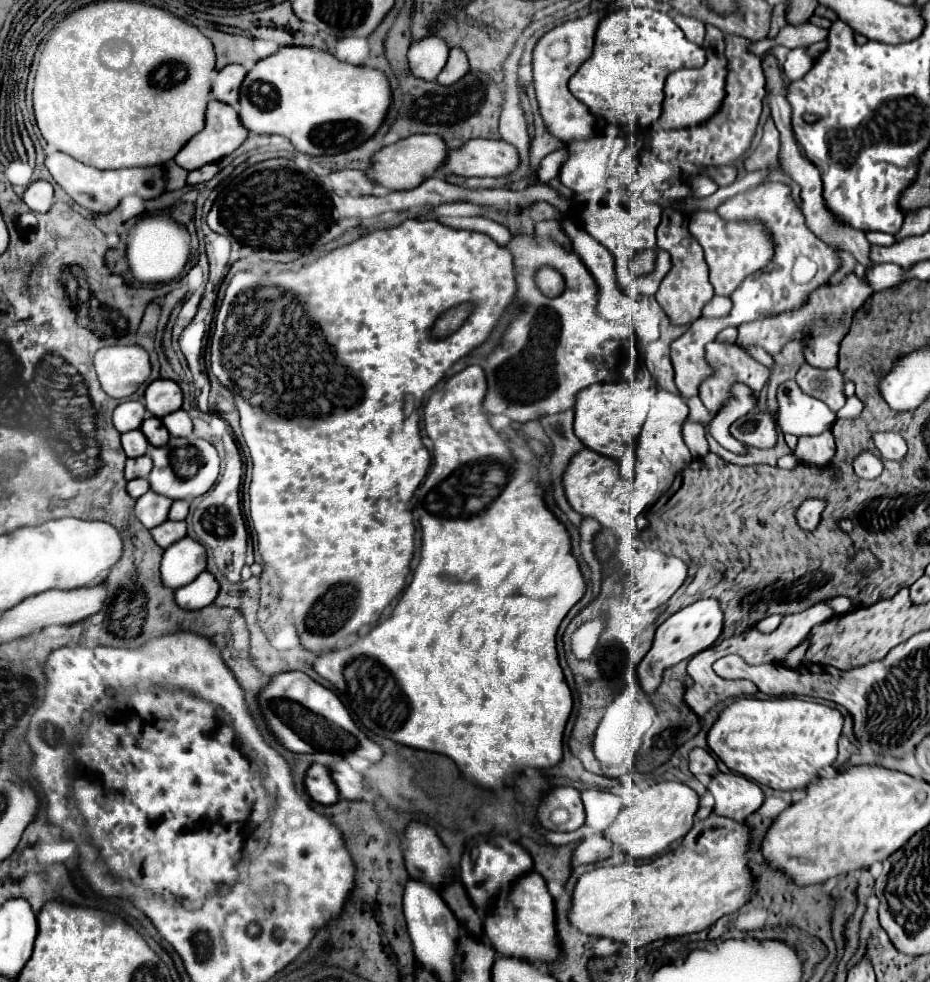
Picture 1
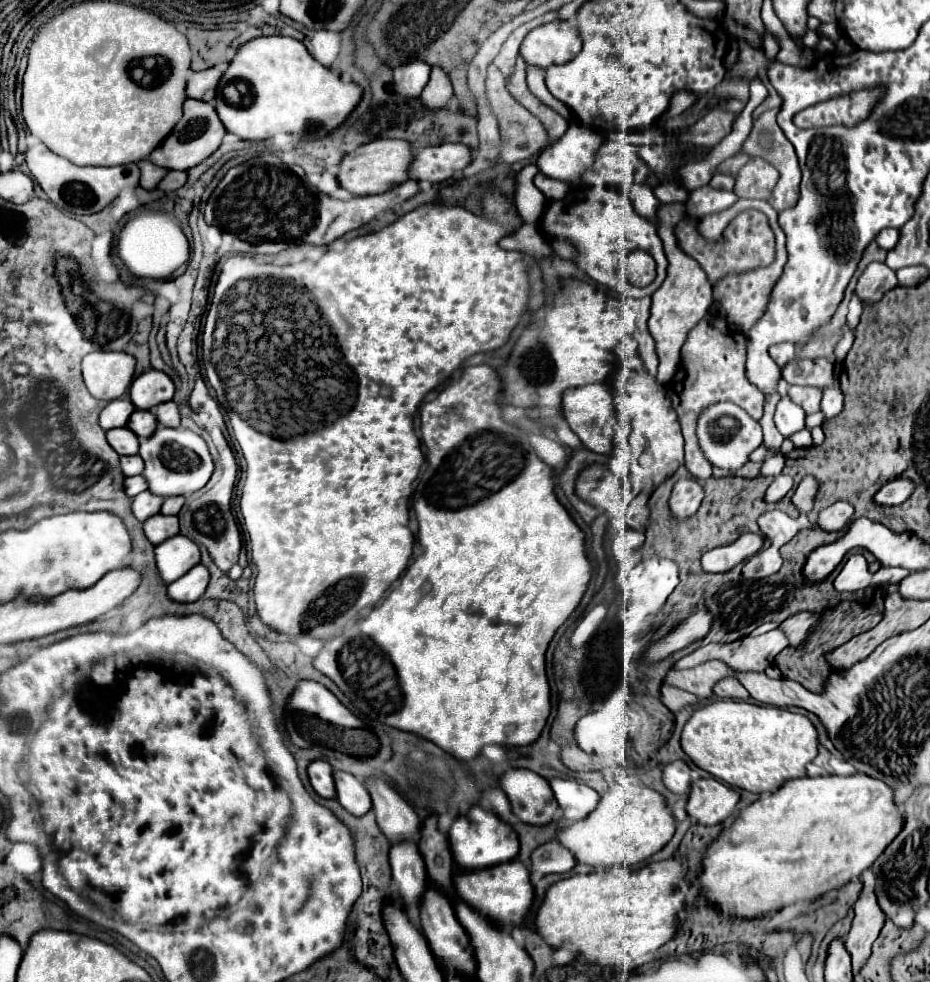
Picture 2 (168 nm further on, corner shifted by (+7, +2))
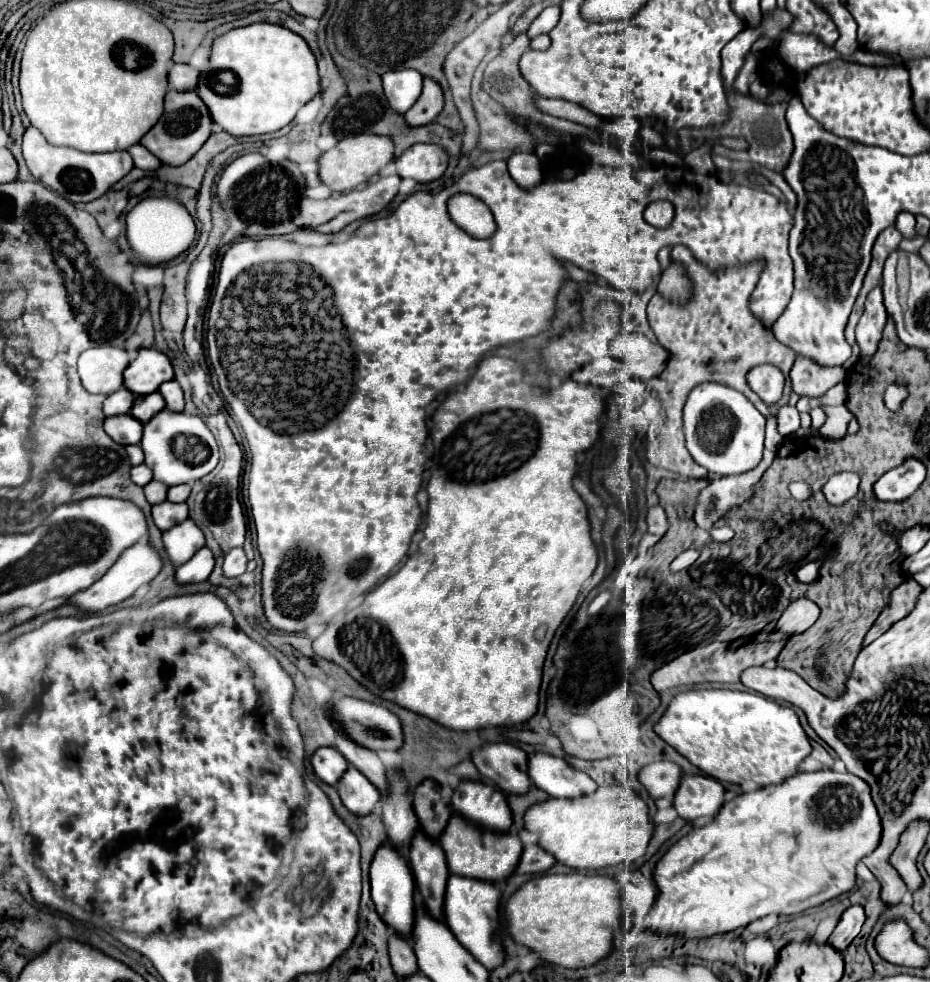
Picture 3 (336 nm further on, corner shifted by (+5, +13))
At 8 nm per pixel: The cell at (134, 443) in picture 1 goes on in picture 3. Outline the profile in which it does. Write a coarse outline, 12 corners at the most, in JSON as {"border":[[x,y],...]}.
{"border":[[130,414],[106,418],[104,430],[122,446],[140,444],[142,422]]}

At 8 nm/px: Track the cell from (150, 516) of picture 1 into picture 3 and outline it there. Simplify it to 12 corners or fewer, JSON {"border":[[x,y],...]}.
{"border":[[156,480],[144,486],[146,500],[160,504],[166,500],[168,486]]}

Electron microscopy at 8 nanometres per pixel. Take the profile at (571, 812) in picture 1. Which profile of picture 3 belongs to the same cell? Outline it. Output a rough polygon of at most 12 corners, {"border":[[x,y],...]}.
{"border":[[512,744],[472,754],[482,776],[506,794],[528,794],[528,754]]}

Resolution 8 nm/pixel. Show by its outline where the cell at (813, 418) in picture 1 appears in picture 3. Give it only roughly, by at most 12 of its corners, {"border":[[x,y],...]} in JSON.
{"border":[[796,406],[778,410],[778,432],[790,436],[800,428]]}

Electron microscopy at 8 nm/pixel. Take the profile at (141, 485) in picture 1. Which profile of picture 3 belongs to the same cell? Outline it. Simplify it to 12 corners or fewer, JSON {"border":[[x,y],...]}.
{"border":[[146,464],[132,466],[130,476],[138,486],[152,480]]}

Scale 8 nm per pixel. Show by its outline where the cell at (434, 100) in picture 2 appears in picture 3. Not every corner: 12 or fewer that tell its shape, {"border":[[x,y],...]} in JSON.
{"border":[[424,78],[420,98],[404,116],[424,126],[444,108],[440,84]]}

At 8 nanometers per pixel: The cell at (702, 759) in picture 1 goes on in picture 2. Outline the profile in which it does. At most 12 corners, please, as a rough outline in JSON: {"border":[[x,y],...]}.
{"border":[[684,761],[664,765],[662,783],[676,795],[690,791],[690,767]]}

